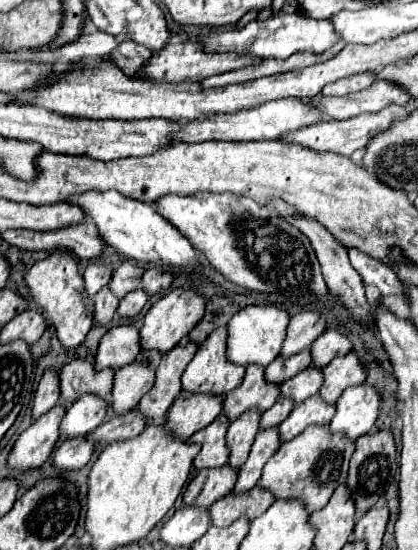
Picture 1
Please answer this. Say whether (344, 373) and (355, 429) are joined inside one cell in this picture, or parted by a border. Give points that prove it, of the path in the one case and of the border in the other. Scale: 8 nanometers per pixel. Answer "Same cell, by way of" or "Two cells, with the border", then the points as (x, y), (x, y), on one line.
Two cells, with the border (335, 404), (337, 402), (337, 399), (345, 392), (345, 389), (357, 385), (362, 385), (365, 383)

